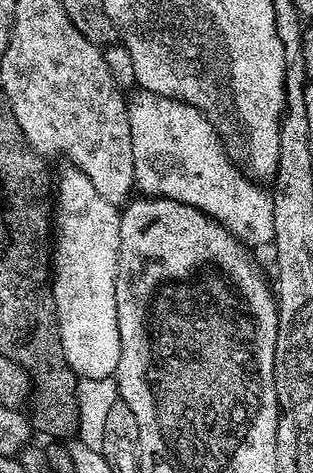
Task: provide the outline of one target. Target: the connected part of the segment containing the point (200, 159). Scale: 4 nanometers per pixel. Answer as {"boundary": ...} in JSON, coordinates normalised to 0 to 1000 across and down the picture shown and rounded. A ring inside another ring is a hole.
{"boundary":[[[457,186],[425,201],[406,220],[435,397],[466,416],[530,416],[649,446],[786,520],[869,520],[879,497],[869,414],[735,340],[665,252],[597,218]]]}

